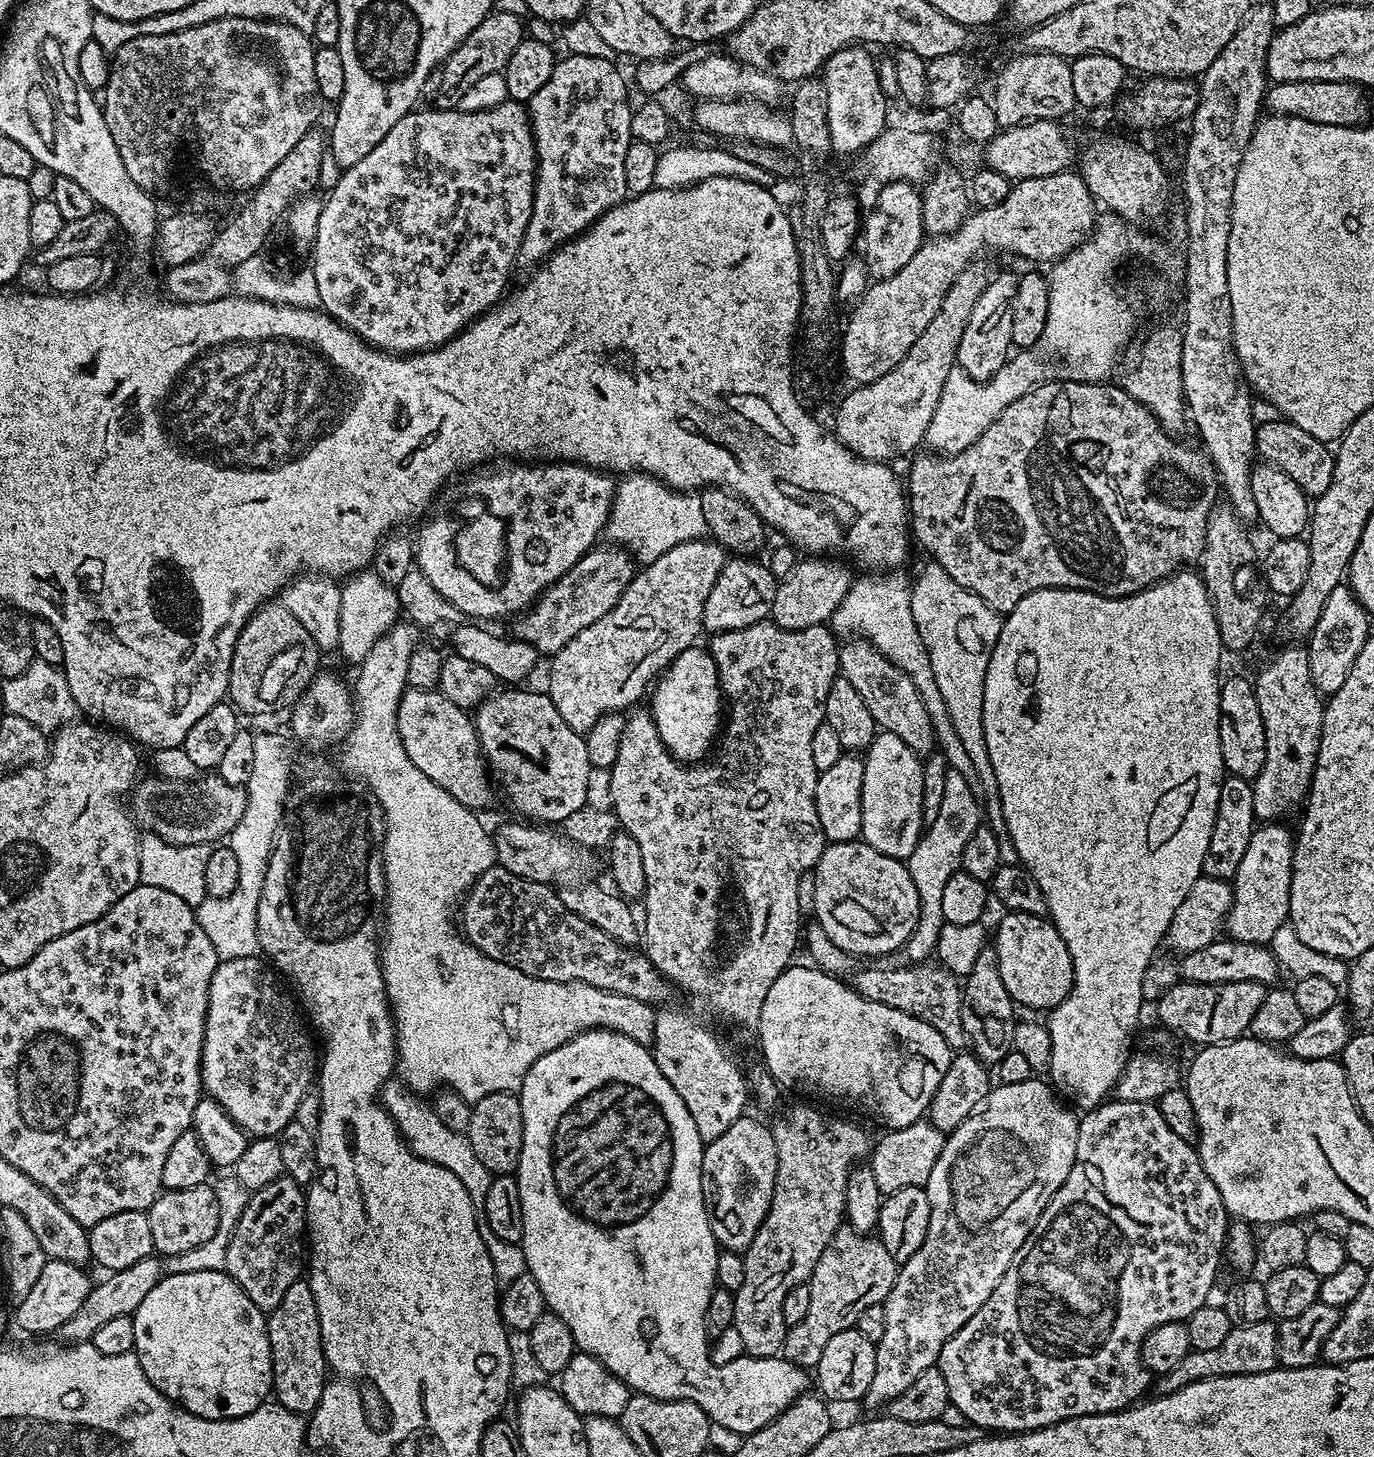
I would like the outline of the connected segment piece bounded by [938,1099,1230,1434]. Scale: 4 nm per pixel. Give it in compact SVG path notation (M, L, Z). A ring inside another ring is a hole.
M1113 1099L1085 1111L1080 1120L1074 1166L1066 1182L1062 1182L1046 1210L1042 1210L1034 1230L1030 1230L1026 1242L1022 1242L1018 1254L1014 1254L994 1294L990 1294L974 1318L970 1318L970 1322L966 1322L966 1326L962 1326L962 1330L955 1332L942 1346L938 1367L942 1378L946 1378L949 1404L958 1406L958 1410L966 1414L971 1427L983 1428L992 1434L1032 1432L1035 1428L1045 1428L1070 1418L1121 1412L1123 1408L1135 1405L1145 1395L1143 1392L1150 1388L1150 1373L1140 1357L1140 1343L1150 1330L1154 1330L1154 1326L1175 1320L1187 1321L1194 1310L1205 1304L1207 1292L1218 1280L1216 1271L1220 1268L1220 1260L1222 1264L1229 1223L1222 1194L1218 1194L1218 1186L1210 1182L1199 1151L1166 1126L1166 1118L1162 1118L1156 1104Z

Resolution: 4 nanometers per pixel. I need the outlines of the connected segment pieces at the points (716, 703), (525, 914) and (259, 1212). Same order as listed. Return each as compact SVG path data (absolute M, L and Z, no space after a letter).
M700 647L687 648L675 656L650 692L650 715L654 726L668 753L681 762L703 761L713 751L722 728L720 669L716 667L711 651Z
M495 866L473 880L472 887L463 897L463 904L464 909L458 912L458 924L464 939L469 940L482 954L506 966L514 966L514 970L522 970L522 974L550 982L586 982L586 986L598 986L598 990L638 998L638 1002L653 1006L667 1005L674 992L673 985L652 965L643 951L620 944L610 938L610 934L598 930L598 926L590 926L586 918L578 918L578 914L566 910L555 887L518 878L518 874L510 874L510 870Z
M285 1174L253 1191L226 1246L223 1271L267 1314L282 1302L286 1290L301 1279L306 1264L306 1192Z

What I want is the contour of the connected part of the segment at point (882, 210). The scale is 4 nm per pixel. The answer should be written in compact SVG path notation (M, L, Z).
M893 180L891 184L879 189L880 197L876 200L876 209L867 213L862 224L862 240L864 236L864 253L862 259L868 268L869 277L883 278L892 276L920 249L926 239L922 222L921 193L916 192L907 180Z

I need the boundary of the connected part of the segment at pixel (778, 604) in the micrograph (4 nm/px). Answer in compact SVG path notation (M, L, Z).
M800 558L796 565L789 567L778 580L774 594L774 606L770 617L773 624L786 630L806 630L810 626L827 625L834 610L846 598L854 583L851 576L836 558Z

